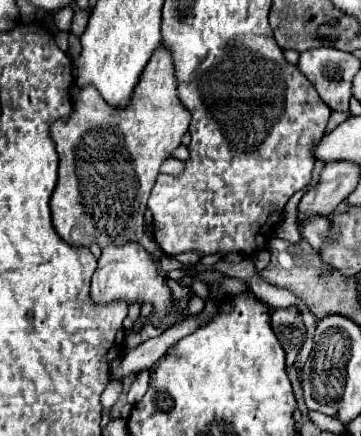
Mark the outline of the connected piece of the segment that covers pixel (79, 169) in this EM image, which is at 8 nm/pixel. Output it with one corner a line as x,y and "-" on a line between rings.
163,45
153,53
127,107
107,107
95,87
83,87
71,115
51,127
59,153
59,179
51,197
57,235
73,247
119,247
137,241
159,257
163,251
145,235
143,213
161,165
181,145
189,121
189,111
177,97
173,61

